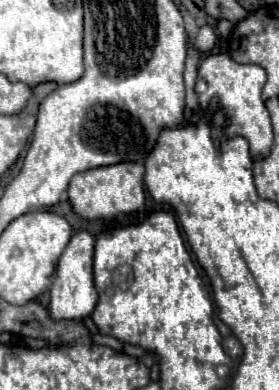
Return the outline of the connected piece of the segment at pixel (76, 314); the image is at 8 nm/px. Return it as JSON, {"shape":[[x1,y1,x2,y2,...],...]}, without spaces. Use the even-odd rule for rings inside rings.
{"shape":[[80,230,72,236,68,242,64,254,60,256,58,268,56,268,56,278,50,288,50,302,48,302,48,312,52,320,82,320,88,318,98,302,98,292,94,288,94,278,92,278,92,256,94,256,94,238]]}

